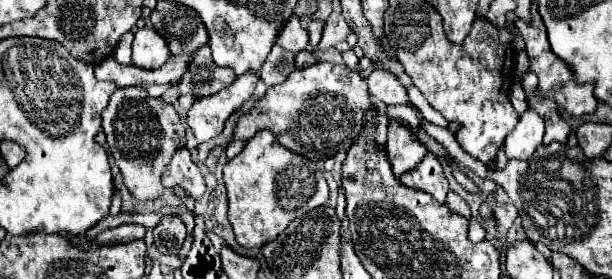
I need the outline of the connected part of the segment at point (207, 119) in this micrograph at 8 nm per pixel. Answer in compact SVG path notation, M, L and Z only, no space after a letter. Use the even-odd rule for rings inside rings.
M242 74L232 86L220 90L220 94L194 102L186 122L196 140L206 142L216 138L222 132L226 118L250 98L258 80L258 74Z

